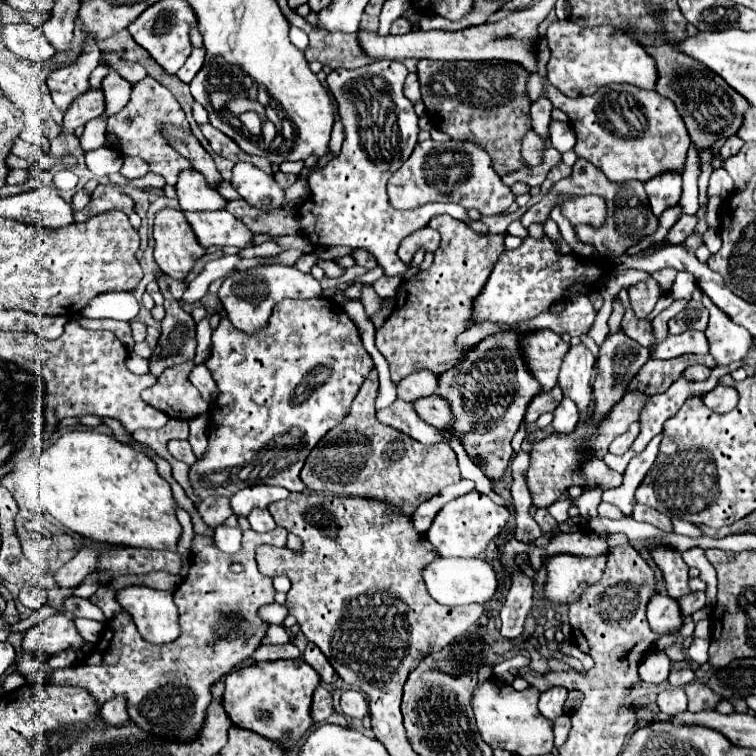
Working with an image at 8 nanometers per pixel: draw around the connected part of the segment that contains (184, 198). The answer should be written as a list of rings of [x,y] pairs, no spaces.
[[[188,169],[180,173],[176,183],[176,193],[182,211],[204,211],[204,209],[224,209],[224,197],[214,191],[202,173]]]

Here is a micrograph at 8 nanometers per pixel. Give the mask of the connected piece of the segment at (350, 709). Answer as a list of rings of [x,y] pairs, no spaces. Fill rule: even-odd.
[[[344,691],[340,699],[340,709],[348,717],[362,719],[368,713],[368,701],[362,691]]]

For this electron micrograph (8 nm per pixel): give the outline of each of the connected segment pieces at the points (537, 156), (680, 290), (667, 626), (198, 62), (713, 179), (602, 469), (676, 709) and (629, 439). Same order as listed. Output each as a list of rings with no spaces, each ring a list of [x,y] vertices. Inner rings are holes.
[[[528,131],[524,135],[522,157],[528,165],[536,165],[536,163],[540,163],[540,159],[544,159],[544,139],[540,139],[540,135],[536,135],[536,131]]]
[[[680,271],[680,273],[676,275],[672,287],[668,289],[668,295],[670,295],[674,301],[678,301],[678,299],[686,299],[686,301],[688,301],[688,299],[692,299],[694,291],[696,291],[696,279],[694,279],[688,271]]]
[[[656,593],[648,603],[648,623],[658,635],[672,633],[684,625],[678,603],[672,597],[660,593]]]
[[[204,47],[194,49],[194,51],[192,51],[192,55],[188,57],[188,61],[178,69],[178,73],[176,73],[176,75],[178,75],[184,83],[190,83],[190,81],[192,81],[192,77],[202,69],[202,65],[204,65],[204,55],[206,55]]]
[[[714,169],[712,175],[710,175],[710,187],[708,187],[708,195],[726,195],[728,191],[734,189],[734,183],[732,183],[732,177],[728,175],[726,169]]]
[[[592,459],[592,463],[584,463],[584,485],[582,491],[588,491],[592,487],[598,489],[612,489],[618,487],[622,483],[622,475],[608,469],[606,463],[602,463],[604,459]]]
[[[670,687],[670,689],[664,689],[664,691],[658,693],[656,703],[658,703],[660,711],[674,715],[674,713],[680,713],[680,711],[686,709],[686,695],[684,695],[682,689]]]
[[[636,421],[636,423],[632,423],[632,427],[628,427],[628,431],[626,431],[624,435],[618,435],[618,437],[610,443],[608,451],[614,453],[614,455],[622,455],[624,451],[630,449],[630,445],[634,443],[634,439],[636,439],[638,433],[640,433],[640,423]]]

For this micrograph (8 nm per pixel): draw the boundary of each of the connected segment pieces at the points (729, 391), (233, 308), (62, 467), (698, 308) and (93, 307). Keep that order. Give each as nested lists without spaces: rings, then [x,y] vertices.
[[[718,385],[714,387],[710,393],[704,395],[704,403],[706,407],[710,407],[714,413],[728,413],[736,407],[738,403],[738,393],[732,387],[724,387]]]
[[[264,265],[264,267],[252,267],[250,271],[232,273],[228,275],[228,279],[224,279],[218,291],[218,297],[228,313],[230,323],[244,333],[262,331],[268,325],[274,305],[278,305],[280,301],[310,299],[320,295],[322,295],[320,281],[316,281],[310,273],[302,273],[296,267],[284,267],[284,265]]]
[[[92,429],[66,431],[50,447],[40,449],[32,457],[36,467],[36,489],[34,501],[46,509],[66,529],[90,537],[94,541],[124,545],[124,547],[146,547],[146,549],[168,549],[176,551],[182,527],[174,515],[174,499],[170,485],[158,475],[156,463],[144,453],[120,443],[112,435],[104,435]]]
[[[692,299],[688,301],[688,305],[668,321],[668,329],[670,333],[684,333],[688,329],[696,329],[696,331],[704,331],[708,325],[708,311],[706,307],[702,307],[700,301]]]
[[[112,291],[92,299],[92,303],[88,303],[88,307],[84,307],[84,311],[80,313],[82,317],[88,317],[88,319],[132,321],[138,315],[138,309],[140,309],[140,303],[134,299],[132,293]]]

